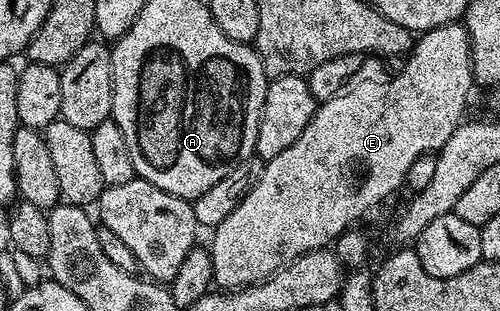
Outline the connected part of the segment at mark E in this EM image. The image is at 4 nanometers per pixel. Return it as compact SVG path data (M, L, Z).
M451 22L442 24L433 30L423 31L419 35L418 44L413 45L407 55L406 61L408 63L401 68L400 74L394 75L389 82L364 82L361 86L353 85L337 94L329 102L319 103L316 115L310 120L310 124L306 124L306 128L302 128L302 136L298 136L298 140L294 140L294 144L290 144L290 148L286 148L286 152L278 152L278 156L264 162L264 171L258 176L254 188L250 188L250 192L241 200L238 208L234 208L234 212L230 212L230 216L226 216L226 220L222 220L222 224L214 227L213 234L216 235L212 238L212 246L210 245L213 262L212 281L221 291L240 290L243 286L253 286L256 282L264 282L286 264L298 260L298 256L311 250L331 247L340 234L357 225L356 221L363 214L370 213L379 202L386 201L399 186L405 185L408 169L420 156L438 152L444 147L446 140L450 140L450 136L454 136L454 132L460 127L461 122L465 121L464 105L468 102L468 93L471 92L472 86L474 87L471 40L468 37L466 26L460 22Z

